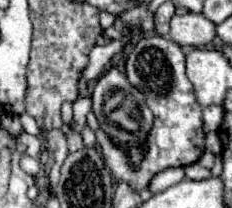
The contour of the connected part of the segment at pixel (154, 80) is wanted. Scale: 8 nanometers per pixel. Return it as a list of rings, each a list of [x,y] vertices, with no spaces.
[[[161,34],[141,38],[127,58],[127,78],[131,86],[137,86],[143,92],[145,102],[155,116],[147,140],[139,146],[141,162],[135,164],[125,148],[121,144],[115,144],[111,136],[107,136],[107,132],[103,132],[101,128],[95,130],[95,134],[99,152],[115,182],[125,182],[135,188],[135,192],[141,192],[149,186],[155,174],[173,166],[189,166],[197,162],[205,150],[205,132],[201,122],[201,104],[197,102],[193,86],[185,76],[185,54],[173,40]]]

